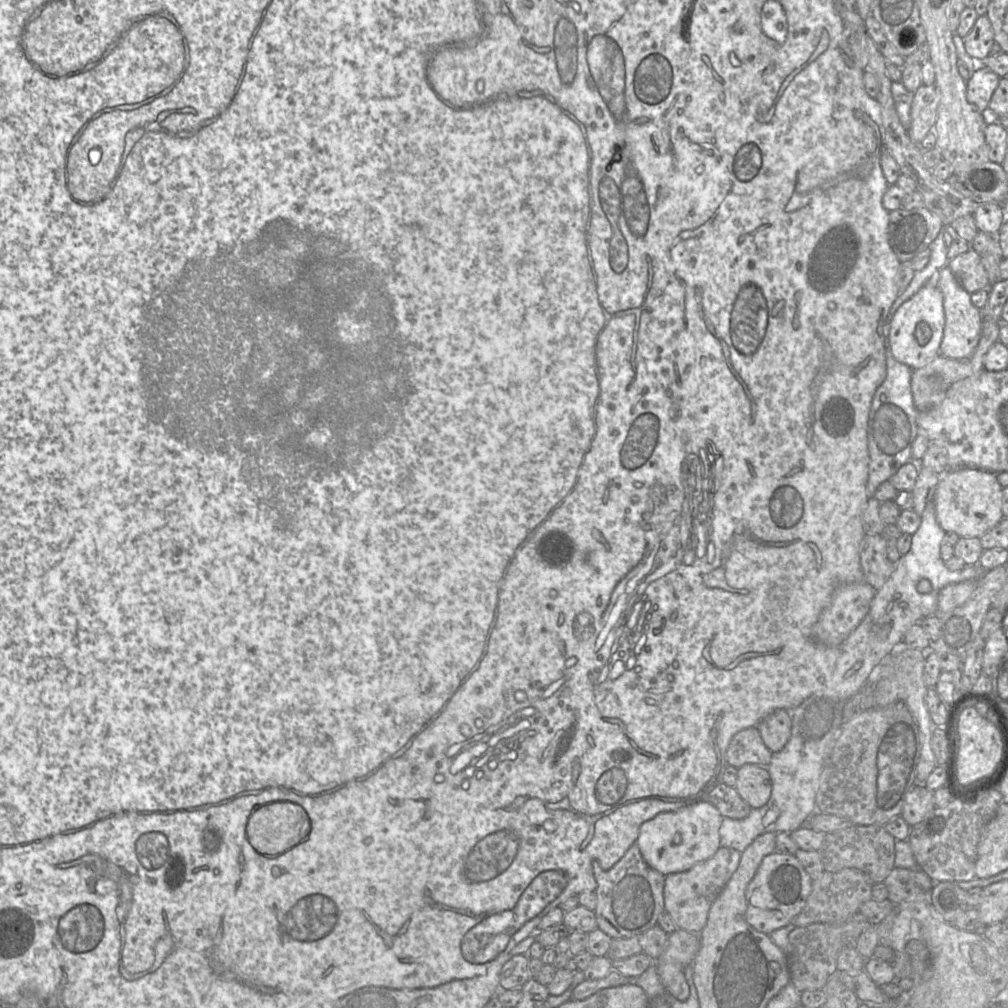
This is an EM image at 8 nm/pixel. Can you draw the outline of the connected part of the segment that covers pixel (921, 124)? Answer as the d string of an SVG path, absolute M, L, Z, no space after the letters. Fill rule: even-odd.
M922 85L914 93L911 106L911 126L908 135L920 144L930 131L934 131L938 114L938 90L935 85Z

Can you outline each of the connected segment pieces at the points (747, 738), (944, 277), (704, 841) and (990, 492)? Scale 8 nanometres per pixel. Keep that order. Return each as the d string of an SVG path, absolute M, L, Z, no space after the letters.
M757 727L743 729L736 733L726 751L727 763L735 768L745 764L767 767L773 753L766 747Z
M948 266L936 275L936 284L943 294L945 327L939 354L950 359L963 359L971 356L975 350L982 331L982 311L973 305L971 294L956 280Z
M699 800L643 822L635 843L646 863L664 876L686 871L712 857L721 847L719 829L723 818L710 802Z
M978 468L947 469L940 476L934 494L939 526L945 532L953 532L960 538L981 538L1004 518L1002 488L997 480L997 473Z

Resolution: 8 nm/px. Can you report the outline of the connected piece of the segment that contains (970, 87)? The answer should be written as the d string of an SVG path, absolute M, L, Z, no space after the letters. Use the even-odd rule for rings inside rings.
M982 63L967 81L967 100L981 113L989 114L989 103L1001 77Z

